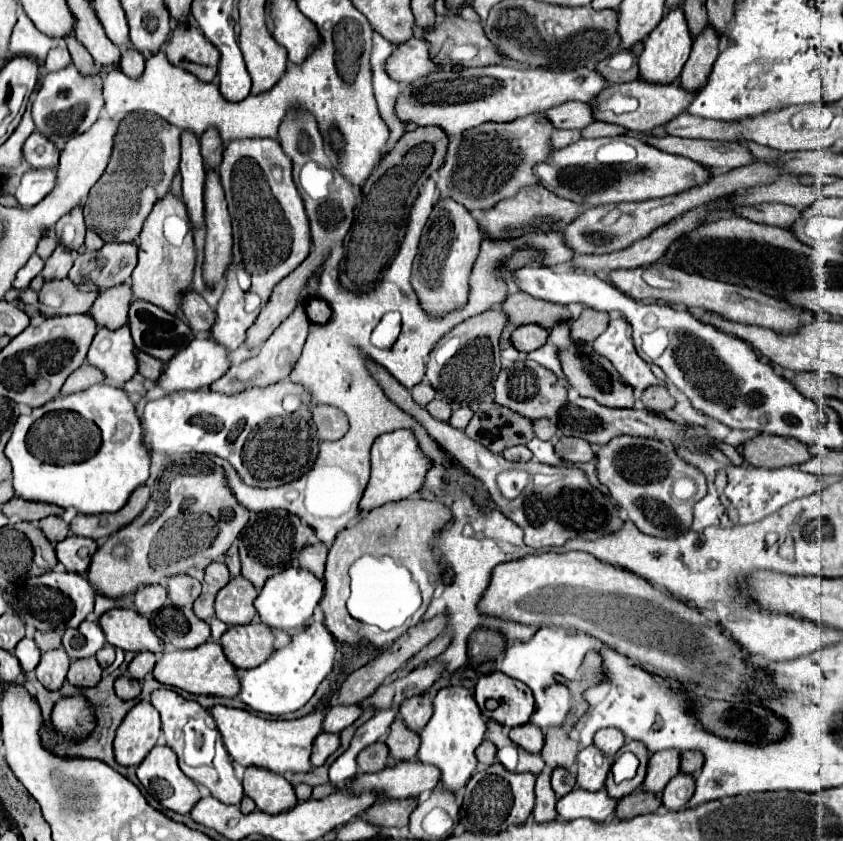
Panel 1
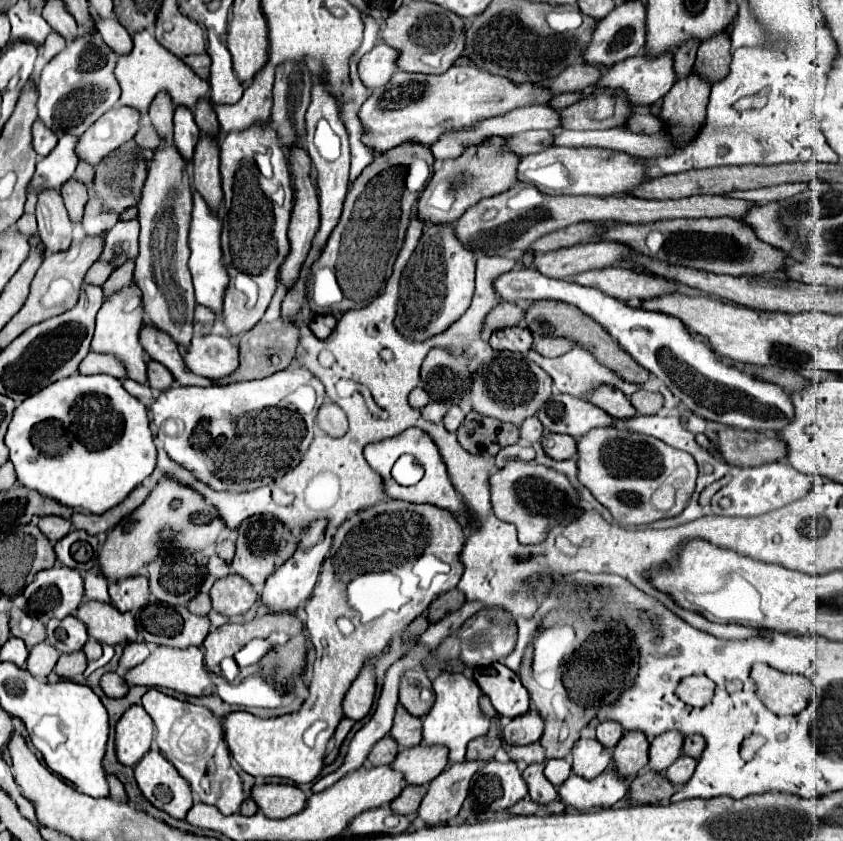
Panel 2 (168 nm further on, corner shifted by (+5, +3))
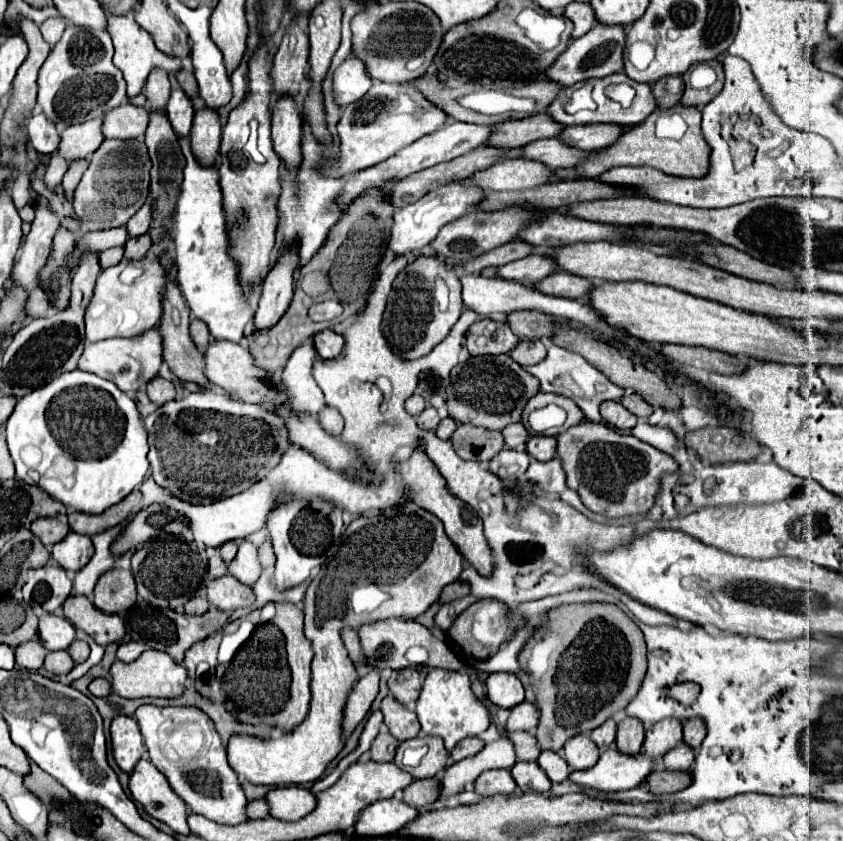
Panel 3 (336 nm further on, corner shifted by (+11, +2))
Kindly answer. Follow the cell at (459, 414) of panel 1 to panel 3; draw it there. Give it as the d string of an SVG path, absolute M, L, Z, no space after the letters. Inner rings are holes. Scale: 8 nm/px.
M445 418L445 420L441 420L441 424L437 426L435 434L437 434L441 440L449 440L451 434L455 432L455 428L457 428L457 424L455 424L451 418Z

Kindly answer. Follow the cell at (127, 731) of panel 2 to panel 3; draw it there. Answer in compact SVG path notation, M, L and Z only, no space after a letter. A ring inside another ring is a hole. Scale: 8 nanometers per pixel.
M117 716L111 722L111 742L115 762L123 772L131 772L139 758L145 754L145 744L137 722L131 716Z

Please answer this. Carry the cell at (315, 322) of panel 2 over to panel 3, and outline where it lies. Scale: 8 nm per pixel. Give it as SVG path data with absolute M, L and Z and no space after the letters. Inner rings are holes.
M321 332L315 336L315 346L323 360L333 360L333 358L341 356L343 344L345 344L343 336L339 336L335 332Z

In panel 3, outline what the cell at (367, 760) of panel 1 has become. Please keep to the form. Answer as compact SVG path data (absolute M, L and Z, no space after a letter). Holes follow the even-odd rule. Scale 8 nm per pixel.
M379 734L371 744L371 758L375 762L391 762L395 758L395 750L399 746L399 740L391 734Z

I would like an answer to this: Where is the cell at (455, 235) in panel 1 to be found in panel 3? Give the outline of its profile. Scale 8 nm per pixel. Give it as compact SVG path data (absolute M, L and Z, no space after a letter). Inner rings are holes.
M417 256L417 260L409 264L393 282L381 330L393 354L405 360L417 360L429 354L429 350L433 350L433 346L449 334L461 312L461 282L455 270L439 262L435 256Z

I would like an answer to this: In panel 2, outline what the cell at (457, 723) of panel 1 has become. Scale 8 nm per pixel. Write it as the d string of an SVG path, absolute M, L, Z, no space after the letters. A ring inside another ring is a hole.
M441 673L433 681L435 703L423 719L423 745L443 745L449 749L449 763L463 763L467 743L475 737L487 733L491 721L479 709L481 689L473 679L467 679L463 673Z

